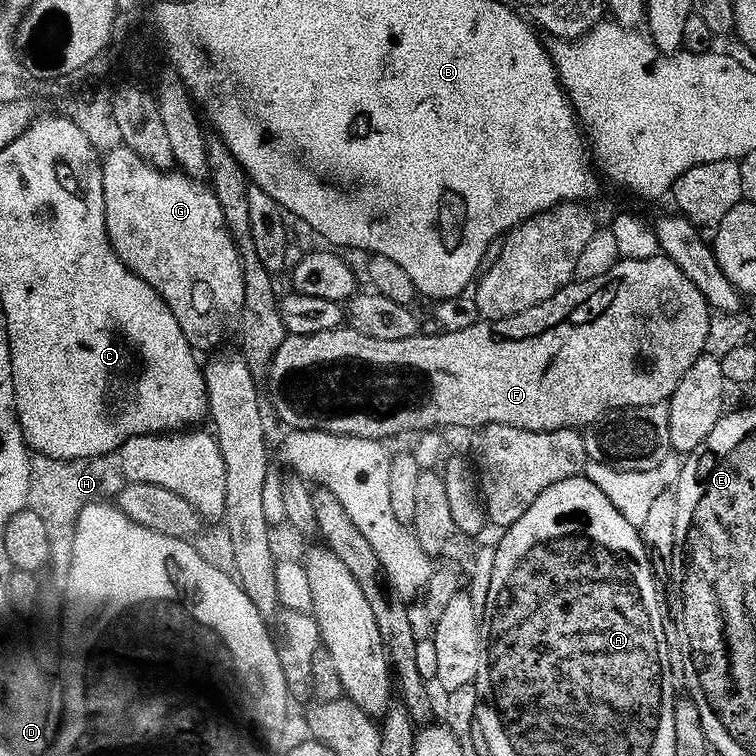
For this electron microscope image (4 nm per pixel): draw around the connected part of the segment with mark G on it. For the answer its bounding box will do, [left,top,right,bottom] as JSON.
[102,146,247,349]

